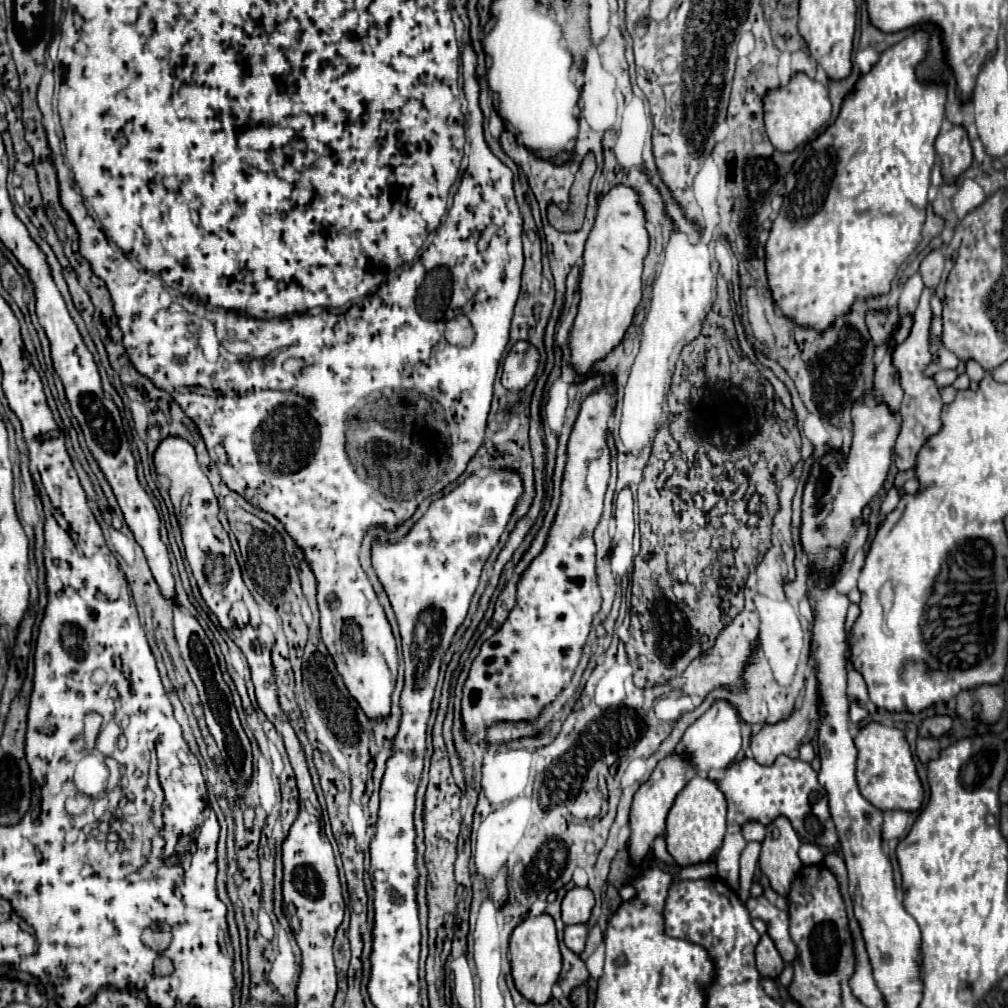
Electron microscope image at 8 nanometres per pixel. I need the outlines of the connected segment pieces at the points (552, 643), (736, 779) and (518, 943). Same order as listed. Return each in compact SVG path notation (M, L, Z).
M606 379L606 385L582 403L568 439L560 505L546 545L520 575L516 607L508 613L502 627L482 643L464 683L462 729L466 739L484 735L496 723L536 721L544 707L556 701L578 667L592 619L602 605L592 533L602 515L602 501L610 477L606 429L614 413L614 401L614 383Z
M778 757L774 765L762 767L752 759L742 759L740 763L730 765L724 771L724 779L718 783L718 789L724 793L728 801L728 831L718 851L718 875L726 885L737 891L739 888L739 862L744 851L744 837L738 835L738 829L748 821L758 821L762 825L770 825L776 817L786 817L794 831L800 835L804 843L814 843L818 847L832 847L838 841L836 827L830 817L828 797L818 783L818 773L810 763L790 757Z
M542 913L538 917L528 917L514 929L510 937L510 963L514 985L522 997L526 997L536 1005L542 1005L552 997L552 985L558 981L562 955L558 947L556 927L550 915Z

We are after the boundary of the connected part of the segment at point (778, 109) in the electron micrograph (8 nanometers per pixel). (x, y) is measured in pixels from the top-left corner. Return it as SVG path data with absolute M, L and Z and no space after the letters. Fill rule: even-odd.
M796 73L788 85L768 89L762 97L764 105L764 125L766 135L772 145L780 151L792 151L796 145L804 143L810 135L814 135L828 119L830 119L830 99L826 85L810 79L806 73Z

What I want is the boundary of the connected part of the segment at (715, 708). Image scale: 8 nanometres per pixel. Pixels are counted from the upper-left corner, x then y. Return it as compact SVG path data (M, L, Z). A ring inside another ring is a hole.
M716 701L694 725L686 729L682 735L682 751L688 755L692 767L696 771L710 771L710 769L726 769L736 753L740 751L740 719L736 709L732 709L726 701Z

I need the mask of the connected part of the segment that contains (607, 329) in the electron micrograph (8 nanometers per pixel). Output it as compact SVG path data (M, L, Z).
M616 185L598 203L594 229L586 241L584 265L580 269L580 303L568 337L570 365L578 375L590 373L596 361L616 349L628 331L634 311L640 303L642 261L648 253L648 233L644 227L644 211L638 193L630 187Z

